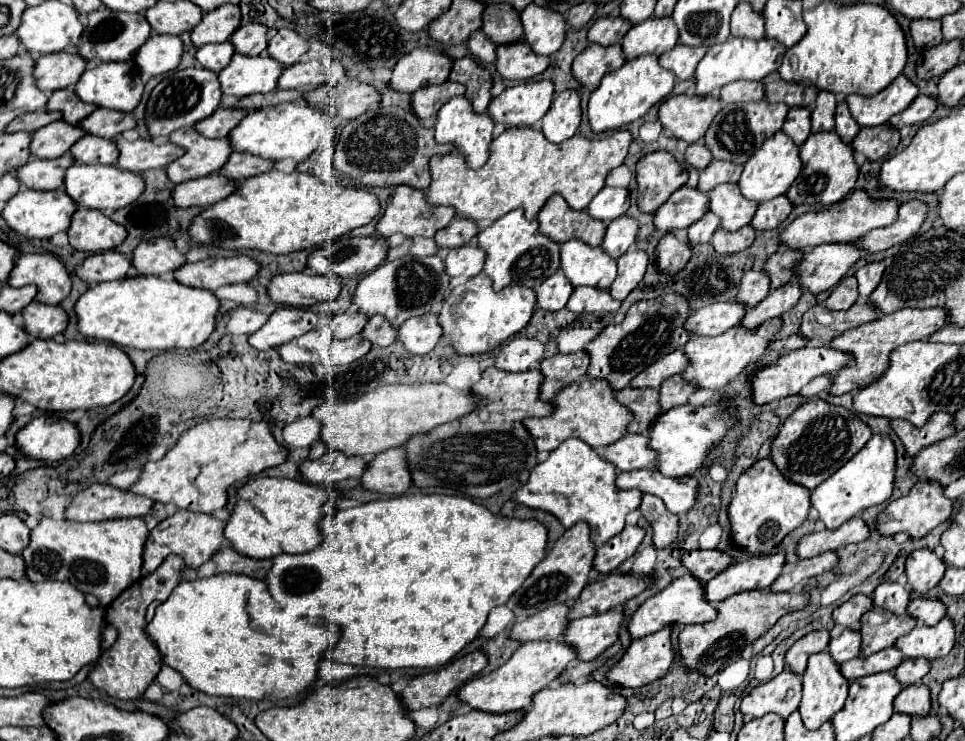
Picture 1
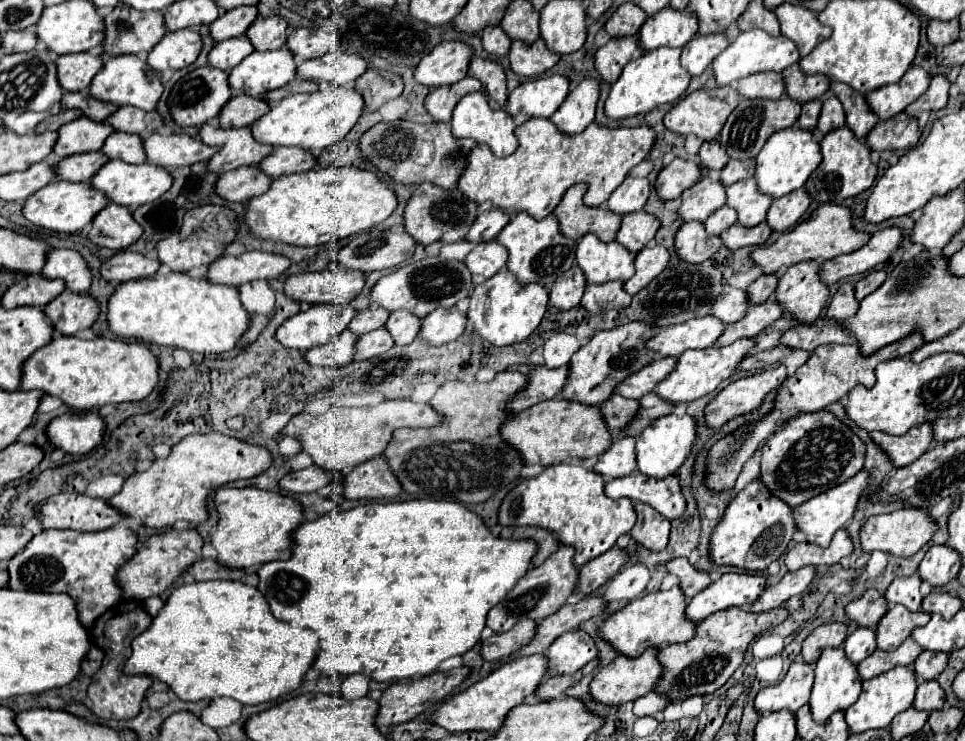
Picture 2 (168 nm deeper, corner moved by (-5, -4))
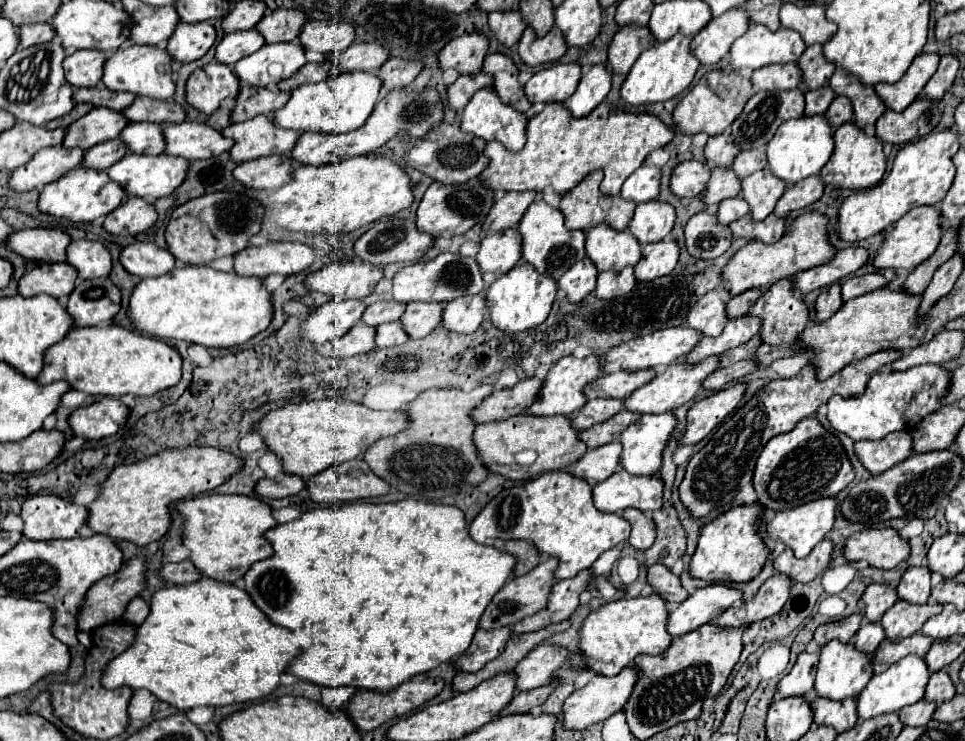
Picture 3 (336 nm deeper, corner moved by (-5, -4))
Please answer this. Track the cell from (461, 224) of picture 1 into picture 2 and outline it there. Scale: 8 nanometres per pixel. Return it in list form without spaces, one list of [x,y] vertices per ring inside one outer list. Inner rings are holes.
[[[491,208],[483,214],[479,214],[475,218],[475,222],[471,224],[465,240],[473,242],[473,244],[481,244],[481,242],[489,242],[495,240],[495,236],[501,232],[501,228],[509,222],[509,216],[503,210]]]

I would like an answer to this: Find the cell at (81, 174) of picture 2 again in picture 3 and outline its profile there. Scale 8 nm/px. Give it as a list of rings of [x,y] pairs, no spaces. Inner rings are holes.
[[[115,138],[109,142],[101,142],[93,148],[89,148],[85,152],[83,158],[83,166],[87,168],[95,168],[95,170],[107,170],[111,168],[117,160],[121,160],[127,154],[127,146],[123,144],[123,140]]]

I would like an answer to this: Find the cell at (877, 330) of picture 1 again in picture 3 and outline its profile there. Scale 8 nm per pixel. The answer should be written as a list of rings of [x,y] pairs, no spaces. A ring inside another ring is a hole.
[[[881,350],[871,354],[869,358],[861,358],[857,362],[851,362],[837,374],[833,374],[827,380],[815,378],[815,368],[811,364],[803,366],[801,372],[795,378],[789,380],[773,380],[765,384],[761,390],[753,394],[749,402],[745,402],[731,418],[727,418],[719,430],[711,436],[709,444],[703,446],[687,464],[685,478],[679,486],[679,498],[683,506],[687,508],[689,516],[703,518],[715,508],[729,506],[737,492],[751,482],[755,462],[763,450],[763,446],[779,434],[789,432],[799,420],[813,416],[815,410],[825,404],[833,394],[839,394],[843,398],[859,396],[865,390],[867,380],[881,370],[885,364],[895,362],[901,358],[901,350]]]

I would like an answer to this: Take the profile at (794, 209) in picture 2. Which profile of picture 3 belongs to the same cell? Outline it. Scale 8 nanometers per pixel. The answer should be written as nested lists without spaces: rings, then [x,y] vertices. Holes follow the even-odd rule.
[[[809,176],[801,182],[791,184],[785,194],[781,196],[781,200],[775,206],[775,214],[777,216],[787,216],[793,210],[801,210],[813,202],[817,202],[823,196],[823,182],[819,176]]]

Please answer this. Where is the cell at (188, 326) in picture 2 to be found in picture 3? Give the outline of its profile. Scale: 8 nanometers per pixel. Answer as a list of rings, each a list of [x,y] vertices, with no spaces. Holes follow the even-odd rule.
[[[184,263],[184,268],[174,268],[165,276],[141,280],[135,286],[129,302],[129,318],[139,330],[163,340],[173,338],[201,344],[207,348],[229,348],[235,344],[243,344],[249,338],[263,332],[273,318],[273,304],[271,292],[263,286],[261,278],[239,276],[235,272],[217,272],[209,266],[192,266]]]

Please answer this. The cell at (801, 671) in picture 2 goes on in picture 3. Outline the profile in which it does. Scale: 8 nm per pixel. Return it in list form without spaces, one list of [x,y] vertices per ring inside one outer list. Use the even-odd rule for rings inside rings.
[[[801,652],[797,656],[793,670],[779,682],[777,692],[781,696],[805,696],[805,694],[809,694],[813,690],[817,660],[819,660],[817,654]]]

